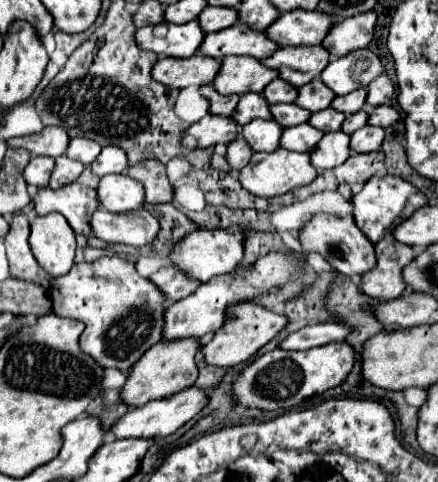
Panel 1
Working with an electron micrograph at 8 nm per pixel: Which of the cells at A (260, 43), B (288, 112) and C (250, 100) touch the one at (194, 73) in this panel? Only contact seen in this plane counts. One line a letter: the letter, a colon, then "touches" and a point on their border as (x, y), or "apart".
A: touches (208, 56)
B: apart
C: apart

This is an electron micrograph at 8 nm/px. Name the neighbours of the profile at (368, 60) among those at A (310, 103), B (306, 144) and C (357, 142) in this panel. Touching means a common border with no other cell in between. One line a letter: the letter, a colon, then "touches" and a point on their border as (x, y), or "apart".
A: touches (327, 87)
B: apart
C: apart

